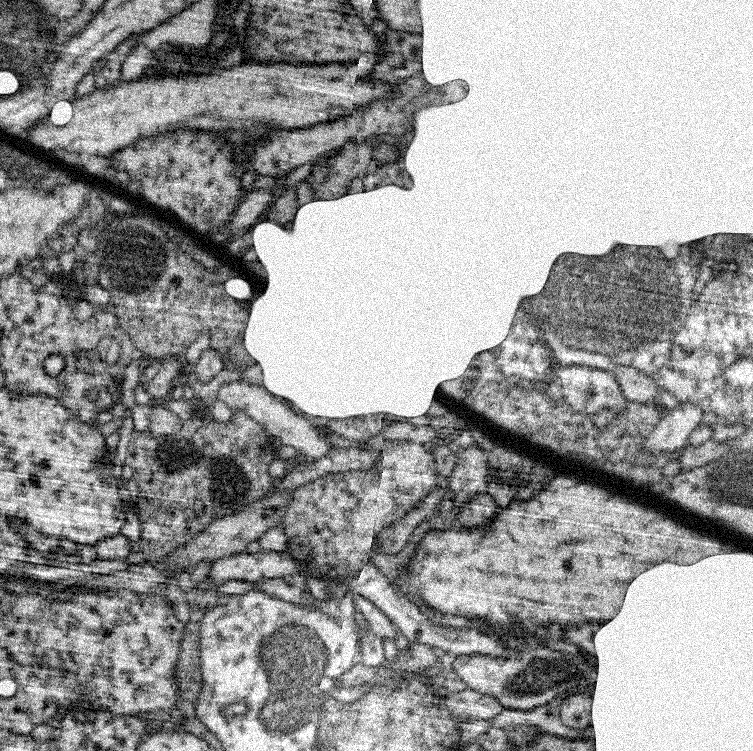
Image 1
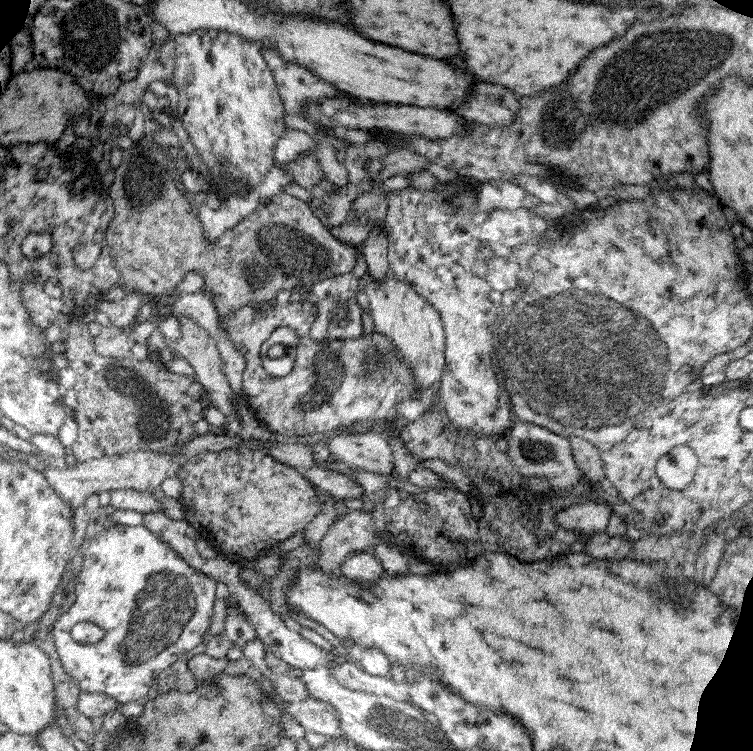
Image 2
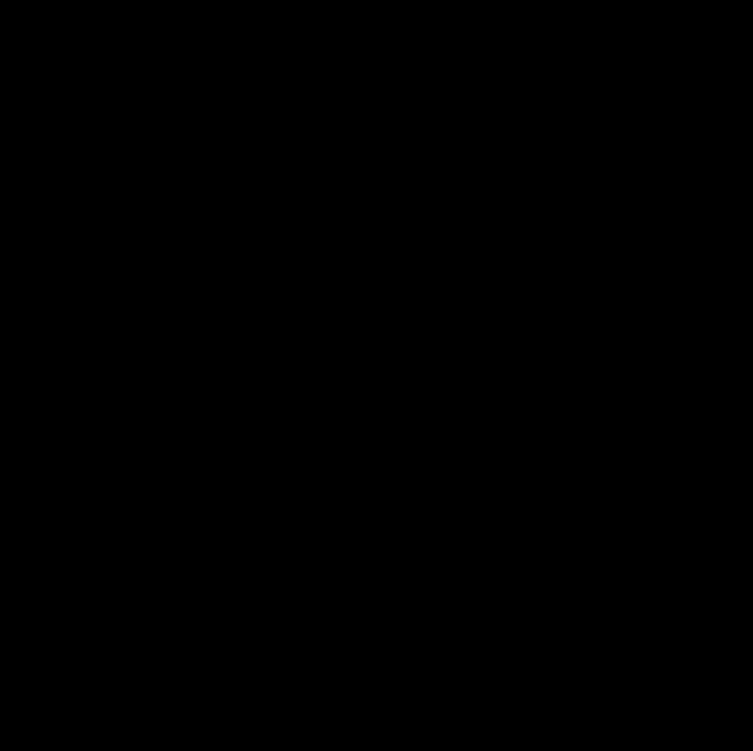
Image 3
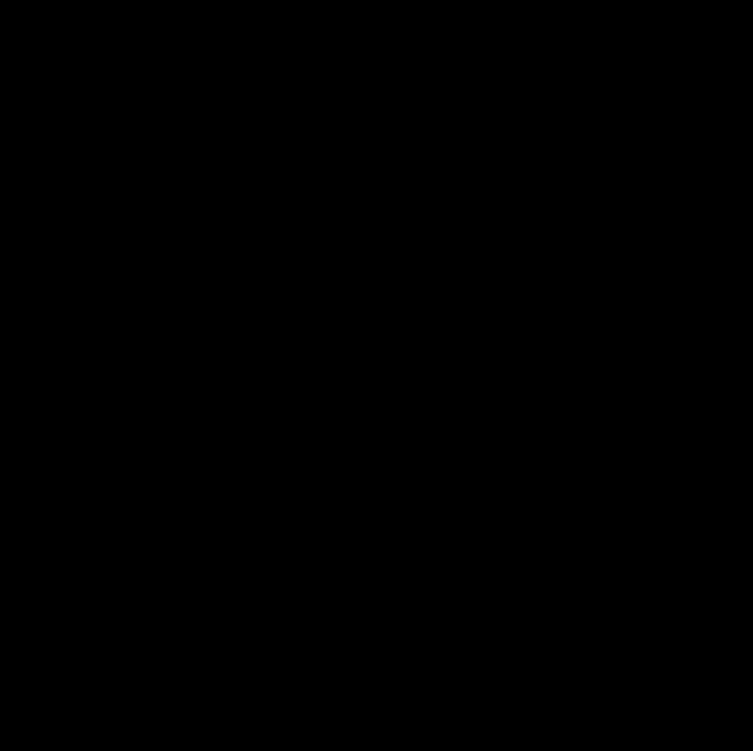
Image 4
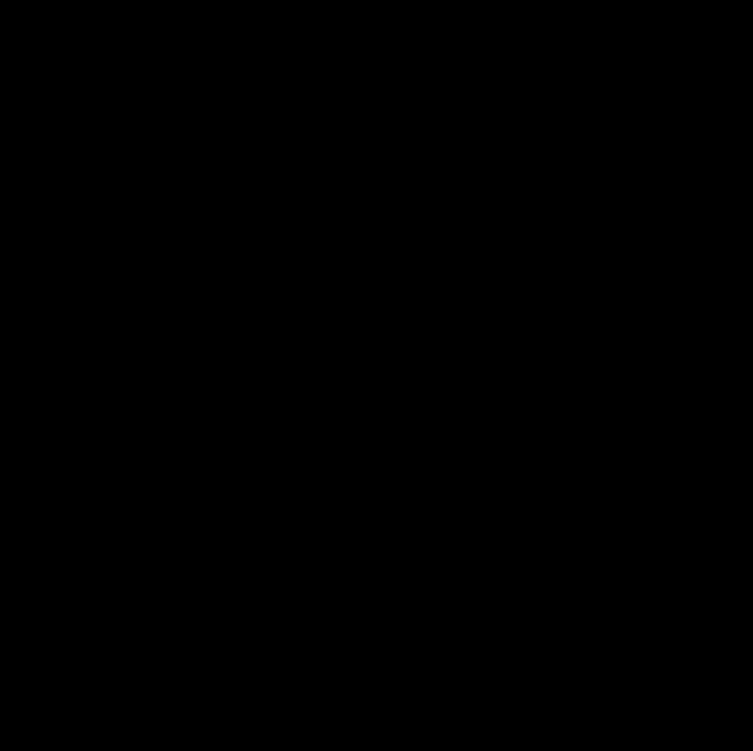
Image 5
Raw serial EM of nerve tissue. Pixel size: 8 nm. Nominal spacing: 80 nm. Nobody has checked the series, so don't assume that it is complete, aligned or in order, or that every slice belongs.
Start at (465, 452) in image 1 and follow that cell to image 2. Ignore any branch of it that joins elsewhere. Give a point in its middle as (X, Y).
(352, 533)

